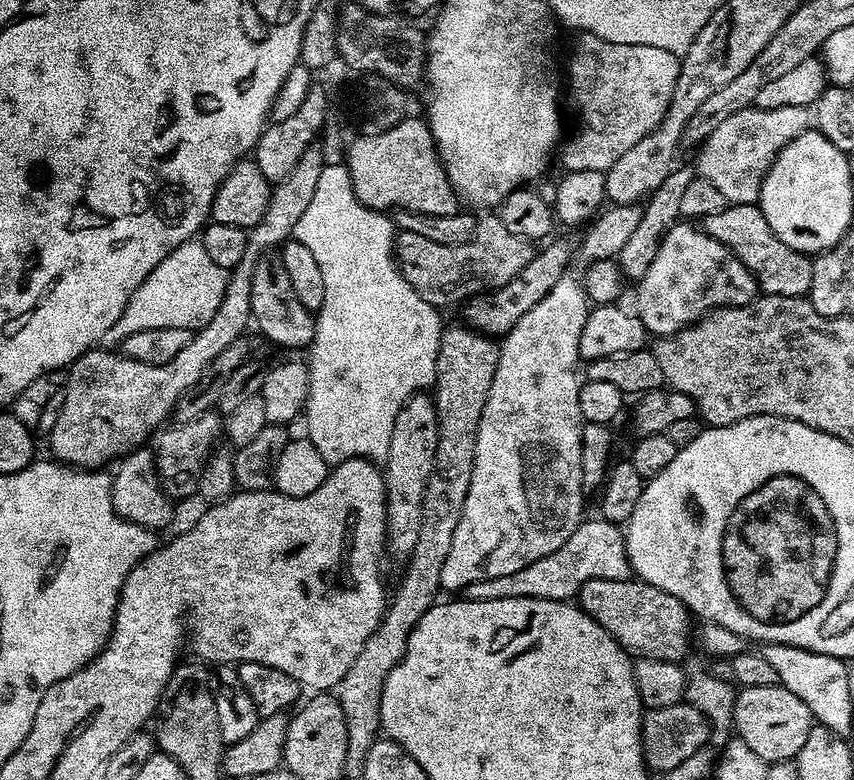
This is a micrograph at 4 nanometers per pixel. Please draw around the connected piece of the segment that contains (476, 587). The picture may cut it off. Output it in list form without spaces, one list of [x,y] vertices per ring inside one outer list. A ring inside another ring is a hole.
[[[601,518],[581,519],[579,526],[546,558],[514,570],[514,574],[502,574],[502,578],[479,580],[462,590],[465,600],[493,600],[494,598],[546,598],[547,600],[571,601],[579,593],[580,587],[594,578],[627,580],[633,575],[626,554],[623,531],[617,525]]]

